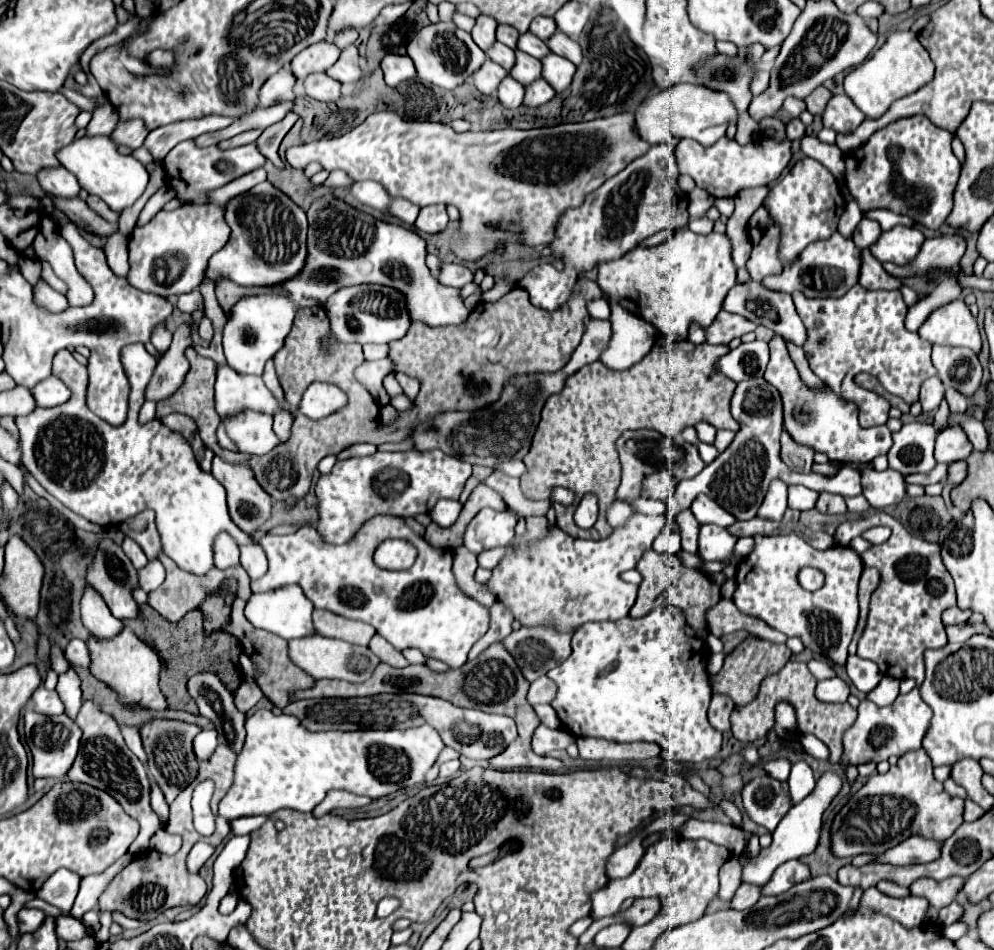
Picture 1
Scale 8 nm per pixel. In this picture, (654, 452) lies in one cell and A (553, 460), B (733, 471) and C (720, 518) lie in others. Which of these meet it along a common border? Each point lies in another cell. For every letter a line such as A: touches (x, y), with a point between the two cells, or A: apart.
A: touches (618, 453)
B: touches (694, 475)
C: apart

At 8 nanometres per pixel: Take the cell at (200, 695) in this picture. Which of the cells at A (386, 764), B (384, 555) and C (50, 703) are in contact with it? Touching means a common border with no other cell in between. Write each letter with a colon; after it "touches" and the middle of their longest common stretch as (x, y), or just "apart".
A: touches (244, 727)
B: apart
C: apart

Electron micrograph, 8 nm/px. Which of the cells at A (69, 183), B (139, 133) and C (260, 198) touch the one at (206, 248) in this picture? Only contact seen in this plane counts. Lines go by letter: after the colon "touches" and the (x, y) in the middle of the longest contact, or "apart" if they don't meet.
A: apart
B: apart
C: touches (224, 245)

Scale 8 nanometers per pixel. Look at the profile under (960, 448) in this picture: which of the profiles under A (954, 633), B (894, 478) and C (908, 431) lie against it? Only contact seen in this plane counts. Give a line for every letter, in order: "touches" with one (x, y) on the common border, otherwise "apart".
A: apart
B: apart
C: touches (934, 448)

